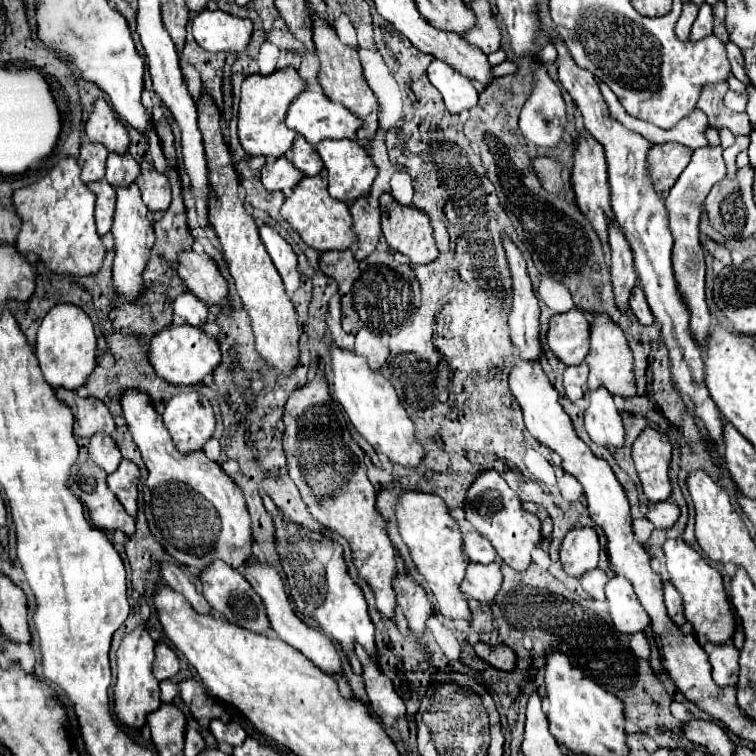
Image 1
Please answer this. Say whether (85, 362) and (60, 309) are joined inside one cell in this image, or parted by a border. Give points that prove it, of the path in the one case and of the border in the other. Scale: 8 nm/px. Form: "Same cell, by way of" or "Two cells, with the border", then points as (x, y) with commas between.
Same cell, by way of (78, 354)

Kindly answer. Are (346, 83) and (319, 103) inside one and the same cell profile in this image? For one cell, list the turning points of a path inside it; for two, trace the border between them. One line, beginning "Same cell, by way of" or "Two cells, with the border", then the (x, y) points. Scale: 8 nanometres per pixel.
Two cells, with the border (325, 94), (333, 102), (343, 104), (345, 108), (351, 111), (351, 114), (362, 120), (362, 126), (357, 130), (356, 139)

